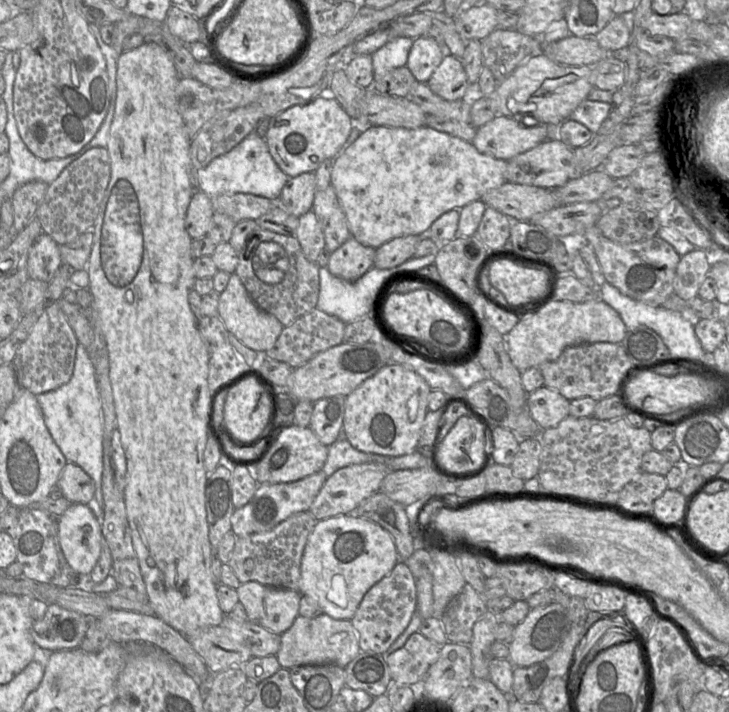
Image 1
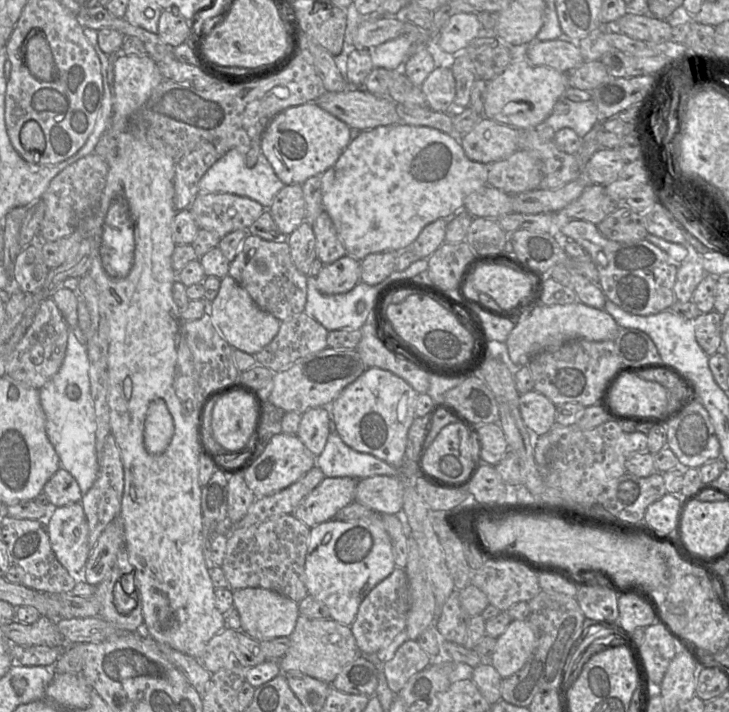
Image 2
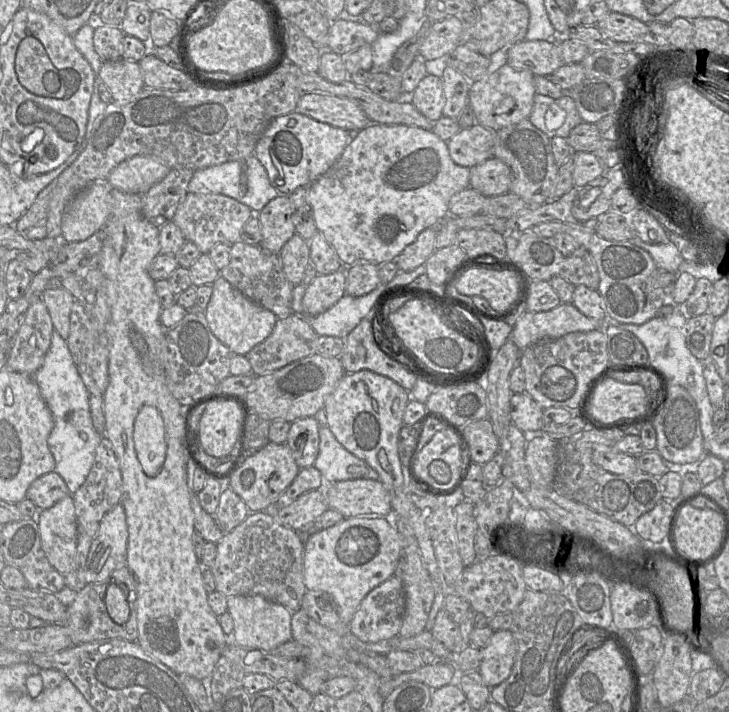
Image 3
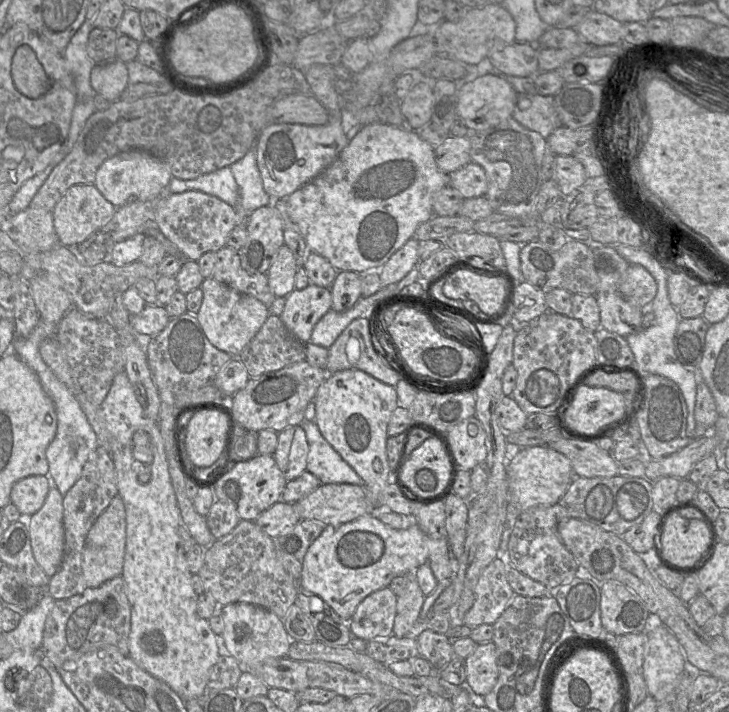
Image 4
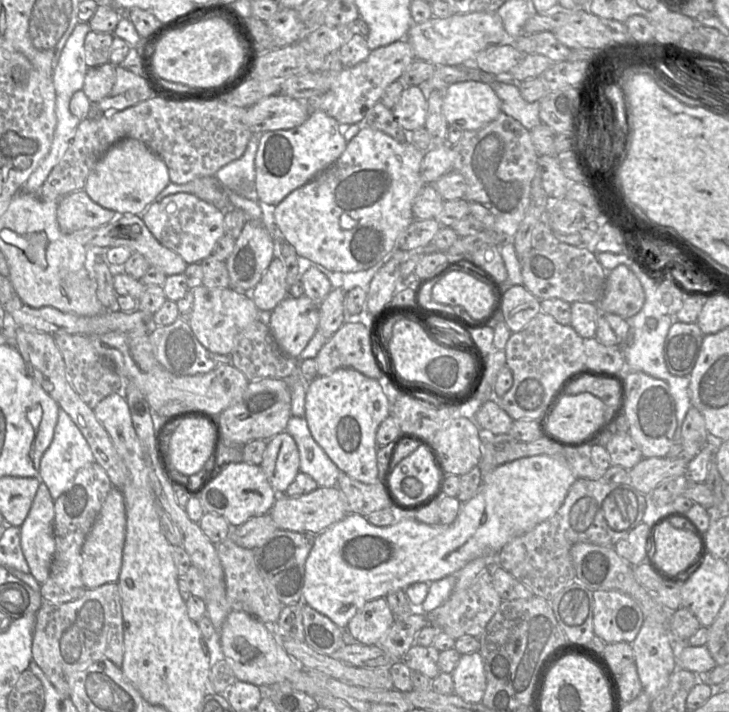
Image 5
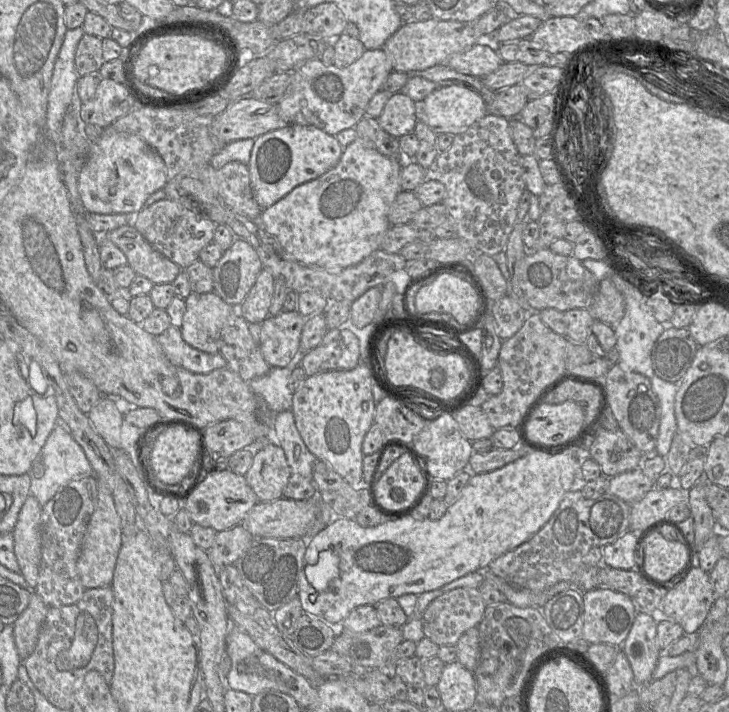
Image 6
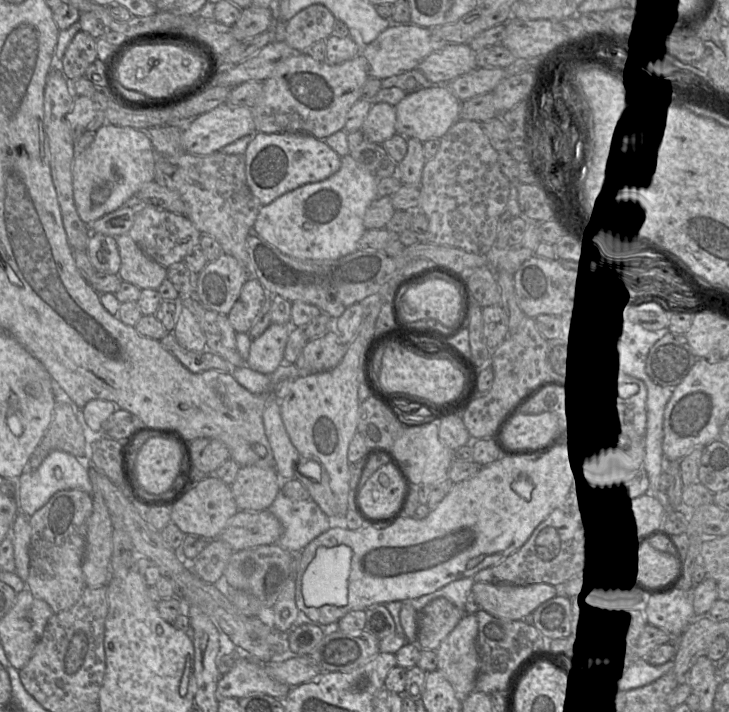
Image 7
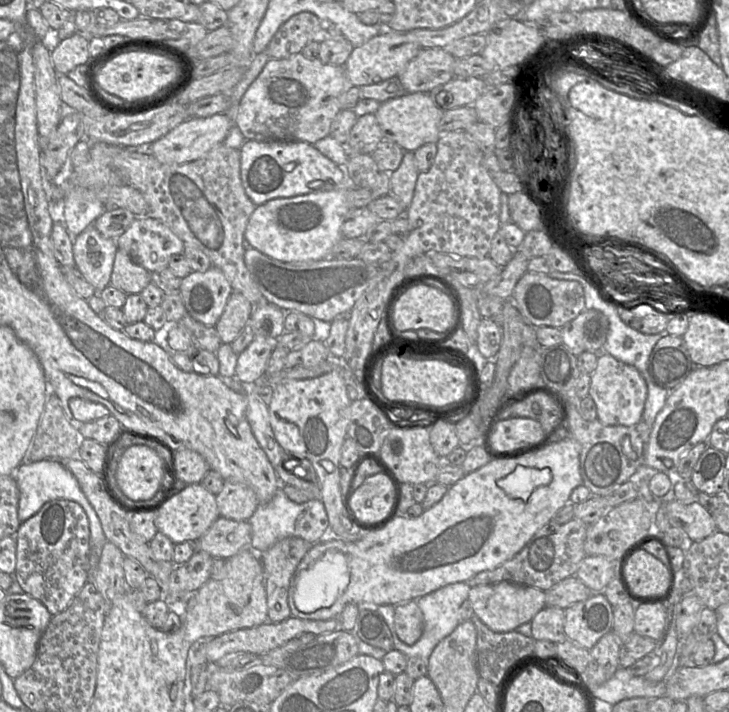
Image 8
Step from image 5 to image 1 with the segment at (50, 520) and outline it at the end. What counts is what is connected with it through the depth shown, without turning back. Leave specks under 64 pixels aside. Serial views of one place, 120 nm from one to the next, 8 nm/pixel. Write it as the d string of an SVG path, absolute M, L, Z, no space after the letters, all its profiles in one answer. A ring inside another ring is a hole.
M73 503L58 517L58 535L68 564L78 574L90 574L101 554L101 524L88 504Z

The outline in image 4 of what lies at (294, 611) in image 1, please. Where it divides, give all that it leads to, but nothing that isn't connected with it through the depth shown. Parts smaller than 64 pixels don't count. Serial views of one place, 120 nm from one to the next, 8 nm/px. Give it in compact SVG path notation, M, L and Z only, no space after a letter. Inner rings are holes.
M231 603L219 607L224 622L222 636L230 655L233 656L242 672L250 671L268 658L287 657L291 639L283 620L269 610L248 603Z

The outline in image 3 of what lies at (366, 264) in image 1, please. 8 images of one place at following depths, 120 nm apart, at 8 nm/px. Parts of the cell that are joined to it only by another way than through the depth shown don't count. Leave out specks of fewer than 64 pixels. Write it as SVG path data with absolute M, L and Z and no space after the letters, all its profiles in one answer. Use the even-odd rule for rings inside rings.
M346 267L326 275L317 275L306 287L303 314L316 316L328 310L345 294Z

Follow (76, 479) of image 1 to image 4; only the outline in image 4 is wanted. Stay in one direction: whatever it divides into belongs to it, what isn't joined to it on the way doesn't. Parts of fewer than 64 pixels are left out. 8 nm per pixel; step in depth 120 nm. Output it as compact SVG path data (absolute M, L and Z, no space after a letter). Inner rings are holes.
M48 475L21 479L11 489L11 504L21 515L33 515L43 506L51 485Z

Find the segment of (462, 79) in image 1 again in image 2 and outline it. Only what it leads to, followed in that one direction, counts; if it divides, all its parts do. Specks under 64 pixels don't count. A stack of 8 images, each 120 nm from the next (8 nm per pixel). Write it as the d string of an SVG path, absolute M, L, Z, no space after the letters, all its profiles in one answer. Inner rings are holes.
M435 68L425 79L421 90L426 106L436 112L448 112L454 109L456 82L451 68Z

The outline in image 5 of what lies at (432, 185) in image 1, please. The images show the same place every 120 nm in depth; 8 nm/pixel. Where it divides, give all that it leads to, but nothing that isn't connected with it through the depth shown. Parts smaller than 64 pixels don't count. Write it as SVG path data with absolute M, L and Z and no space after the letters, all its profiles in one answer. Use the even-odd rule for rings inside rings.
M363 127L348 143L338 160L329 168L318 174L314 179L292 191L280 202L274 210L274 219L278 228L296 250L301 258L305 258L314 264L319 264L331 271L357 272L369 269L377 264L383 264L396 249L396 241L400 234L415 220L412 205L425 186L420 174L420 165L425 151L416 148L411 142L398 142L386 133L371 128Z

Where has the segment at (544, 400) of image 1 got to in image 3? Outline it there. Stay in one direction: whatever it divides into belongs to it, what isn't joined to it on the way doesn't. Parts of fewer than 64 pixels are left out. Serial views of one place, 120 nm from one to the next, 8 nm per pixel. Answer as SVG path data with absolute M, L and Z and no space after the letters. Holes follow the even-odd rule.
M526 392L511 397L512 422L524 433L536 433L542 430L541 408Z

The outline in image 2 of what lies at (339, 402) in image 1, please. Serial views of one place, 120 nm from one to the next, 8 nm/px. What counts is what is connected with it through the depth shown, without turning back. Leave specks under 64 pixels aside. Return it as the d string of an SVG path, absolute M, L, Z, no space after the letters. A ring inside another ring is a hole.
M331 404L328 407L315 407L302 414L298 438L318 457L324 450L330 433Z

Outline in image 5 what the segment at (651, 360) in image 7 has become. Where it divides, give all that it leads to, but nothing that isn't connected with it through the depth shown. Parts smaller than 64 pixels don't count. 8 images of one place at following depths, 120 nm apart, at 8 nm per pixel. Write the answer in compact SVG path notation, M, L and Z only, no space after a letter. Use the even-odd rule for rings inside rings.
M673 323L663 350L665 364L672 375L691 374L699 357L704 336L697 323Z

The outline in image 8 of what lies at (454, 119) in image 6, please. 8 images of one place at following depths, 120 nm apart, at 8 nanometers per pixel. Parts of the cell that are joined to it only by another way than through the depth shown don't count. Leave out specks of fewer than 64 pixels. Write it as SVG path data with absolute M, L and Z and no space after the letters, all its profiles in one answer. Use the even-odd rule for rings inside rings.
M415 92L382 102L375 115L383 140L397 143L405 152L414 152L426 143L438 141L441 136L439 123L444 112L445 110L434 103L429 93Z

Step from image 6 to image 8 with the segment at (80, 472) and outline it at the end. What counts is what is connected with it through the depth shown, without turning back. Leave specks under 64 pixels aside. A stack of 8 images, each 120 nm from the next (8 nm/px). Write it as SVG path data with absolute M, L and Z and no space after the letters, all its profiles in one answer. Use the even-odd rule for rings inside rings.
M42 460L39 462L23 462L13 474L19 488L20 498L18 504L18 519L20 523L26 522L36 515L47 502L63 499L78 503L85 511L90 528L90 548L92 553L101 554L107 542L99 518L83 494L77 480L65 468L60 460Z

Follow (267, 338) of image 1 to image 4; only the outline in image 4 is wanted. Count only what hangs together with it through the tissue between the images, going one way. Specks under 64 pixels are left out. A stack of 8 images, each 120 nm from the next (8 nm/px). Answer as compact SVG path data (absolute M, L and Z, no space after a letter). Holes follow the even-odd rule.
M212 277L205 279L200 288L203 301L197 319L206 337L217 349L233 357L239 356L269 317L269 308L256 298L241 294Z

